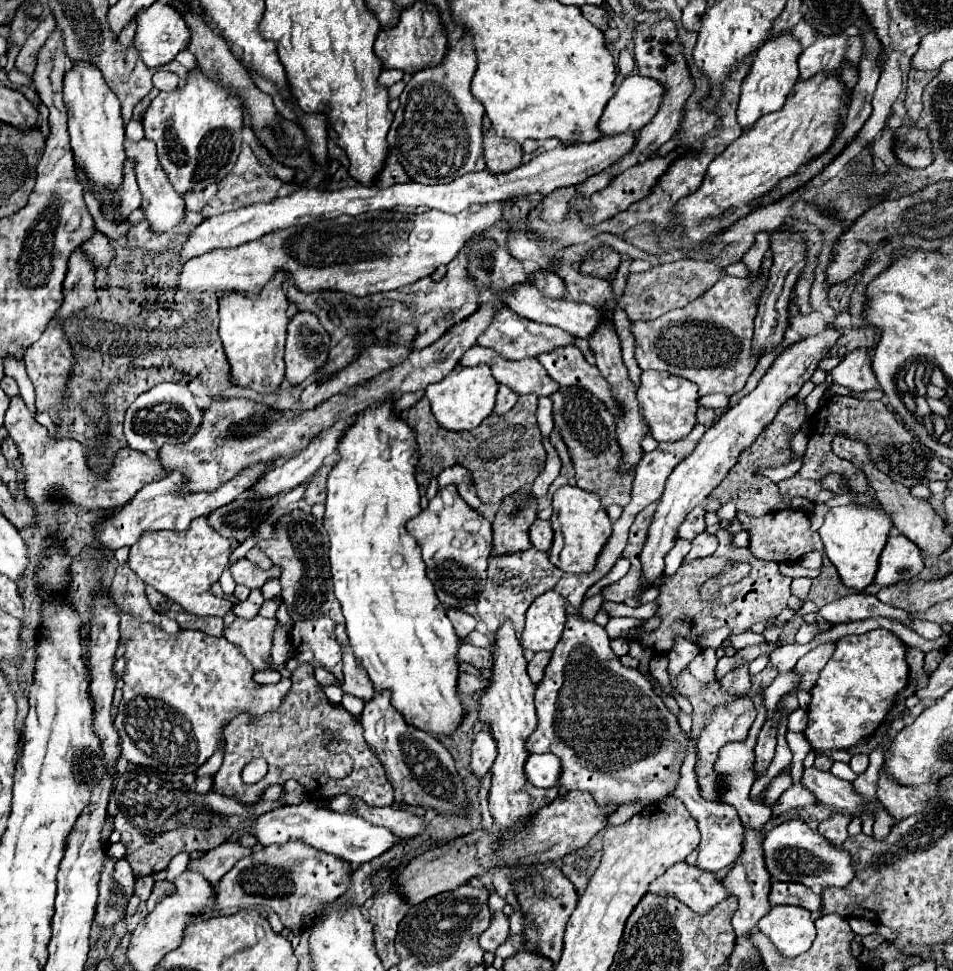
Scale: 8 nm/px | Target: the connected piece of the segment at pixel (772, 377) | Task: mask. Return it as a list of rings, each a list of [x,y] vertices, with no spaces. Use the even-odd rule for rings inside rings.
[[[827,326],[821,334],[809,336],[789,348],[785,348],[767,374],[759,380],[757,388],[739,400],[737,406],[729,408],[723,418],[719,418],[717,424],[713,424],[703,438],[699,440],[697,448],[671,472],[667,478],[665,492],[659,500],[659,508],[655,512],[653,524],[649,526],[649,536],[645,542],[645,548],[641,552],[641,564],[643,564],[643,586],[657,580],[663,574],[663,556],[673,548],[677,540],[677,528],[685,520],[685,516],[699,504],[707,500],[711,490],[727,476],[729,468],[737,462],[739,454],[761,434],[761,430],[771,422],[775,412],[785,404],[787,398],[797,396],[801,386],[813,376],[817,364],[829,354],[829,350],[835,346],[839,332],[833,330],[833,326]]]

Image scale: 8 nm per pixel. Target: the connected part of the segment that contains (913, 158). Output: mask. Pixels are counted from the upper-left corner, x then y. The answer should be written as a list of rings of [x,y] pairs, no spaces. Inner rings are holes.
[[[901,126],[893,132],[893,140],[893,152],[903,164],[911,168],[925,168],[933,162],[931,142],[925,130],[917,130],[915,126]]]

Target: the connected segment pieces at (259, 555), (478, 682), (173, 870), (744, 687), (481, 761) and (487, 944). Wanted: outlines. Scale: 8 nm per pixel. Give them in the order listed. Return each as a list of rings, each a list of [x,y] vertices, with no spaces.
[[[255,546],[255,548],[251,548],[251,550],[247,552],[247,556],[245,556],[245,558],[247,558],[247,560],[251,560],[251,562],[253,562],[255,566],[259,566],[261,570],[263,570],[263,568],[267,570],[267,568],[271,568],[271,566],[273,566],[273,562],[271,562],[271,560],[269,560],[269,558],[267,558],[267,556],[257,548],[257,546]]]
[[[459,662],[459,682],[457,690],[459,694],[481,694],[487,686],[487,680],[481,678],[479,670],[467,662]]]
[[[184,852],[174,856],[166,869],[167,880],[173,882],[177,876],[184,872],[187,868],[189,860],[189,855]]]
[[[741,666],[741,668],[735,668],[731,670],[729,674],[725,674],[721,680],[721,690],[733,698],[745,698],[749,696],[749,690],[751,690],[751,678],[749,678],[749,672],[747,672],[747,666]]]
[[[481,730],[475,740],[473,740],[473,746],[471,746],[471,772],[477,776],[477,778],[483,778],[489,770],[491,770],[491,764],[495,762],[497,758],[497,746],[495,746],[495,740],[491,736],[491,732],[487,730]]]
[[[495,912],[493,918],[491,918],[491,926],[481,934],[479,938],[479,944],[483,950],[489,950],[489,952],[495,952],[495,948],[507,938],[509,934],[509,920],[503,912]]]

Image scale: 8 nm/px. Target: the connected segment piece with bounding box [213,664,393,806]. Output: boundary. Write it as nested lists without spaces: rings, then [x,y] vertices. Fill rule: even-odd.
[[[301,664],[291,674],[293,686],[283,706],[277,712],[269,712],[257,720],[241,714],[233,718],[233,722],[225,728],[225,758],[223,766],[215,776],[213,790],[225,796],[235,796],[243,804],[259,802],[263,790],[271,784],[285,784],[287,780],[295,778],[301,782],[315,800],[327,800],[337,794],[351,794],[363,798],[369,806],[391,806],[393,804],[393,790],[385,778],[383,766],[379,766],[379,758],[371,754],[371,746],[363,738],[361,726],[357,716],[343,710],[341,704],[333,706],[325,696],[321,684],[313,676],[311,664]],[[295,734],[301,734],[299,748],[295,752]],[[337,752],[347,752],[353,760],[353,770],[349,776],[335,780],[325,772],[325,760]],[[255,758],[265,758],[269,764],[267,776],[257,784],[245,784],[241,780],[241,770],[247,762]]]

